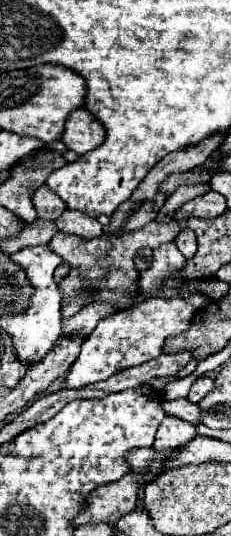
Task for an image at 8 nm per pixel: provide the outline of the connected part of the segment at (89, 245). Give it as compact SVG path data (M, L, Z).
M171 219L169 223L151 221L143 229L137 229L135 233L127 233L127 235L121 235L121 237L101 235L101 237L95 237L91 241L85 241L77 235L57 231L49 245L71 267L69 275L59 285L61 297L63 299L77 297L81 293L83 283L95 281L101 287L101 289L95 289L95 295L93 295L95 301L111 301L111 303L117 303L117 305L127 305L129 301L133 301L133 297L137 293L137 283L139 283L139 273L137 273L135 263L133 263L133 257L135 257L137 249L141 249L141 247L159 247L161 243L173 241L177 235L179 235L179 225L177 225L175 219Z

